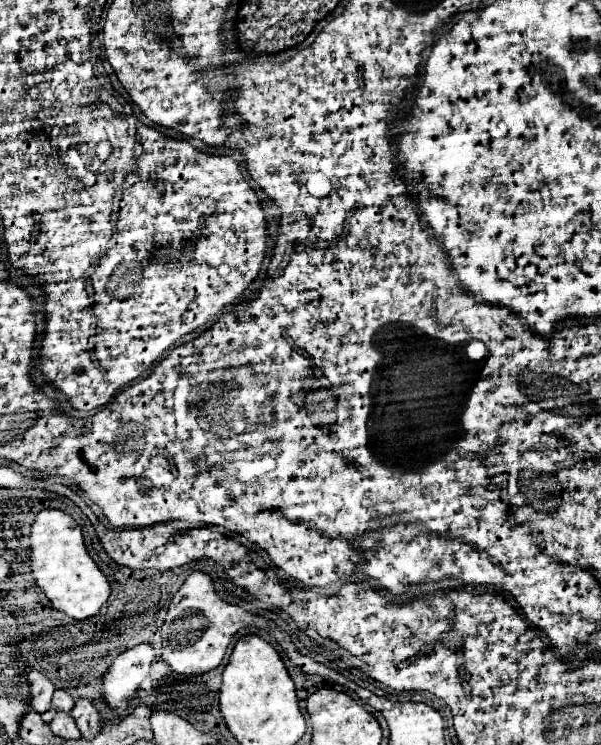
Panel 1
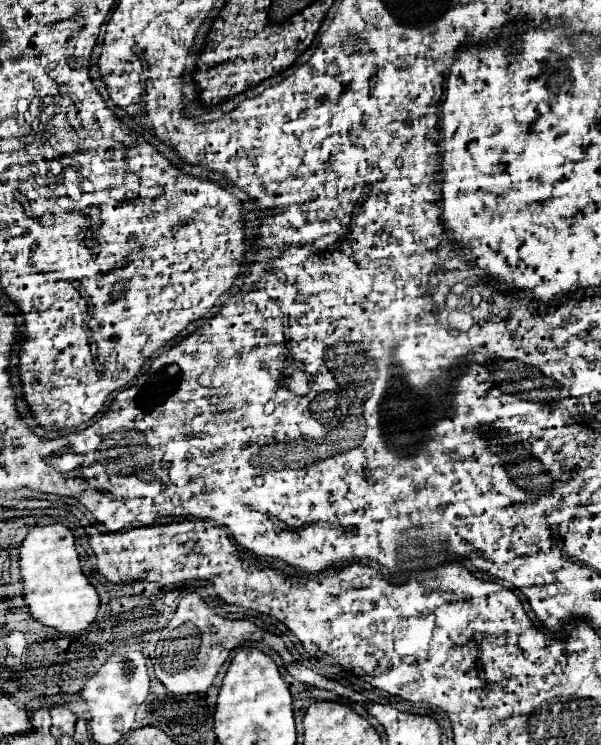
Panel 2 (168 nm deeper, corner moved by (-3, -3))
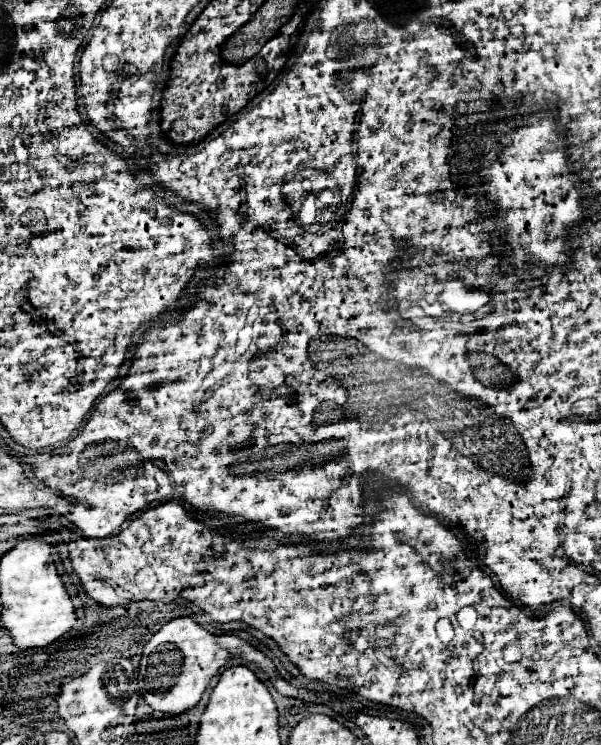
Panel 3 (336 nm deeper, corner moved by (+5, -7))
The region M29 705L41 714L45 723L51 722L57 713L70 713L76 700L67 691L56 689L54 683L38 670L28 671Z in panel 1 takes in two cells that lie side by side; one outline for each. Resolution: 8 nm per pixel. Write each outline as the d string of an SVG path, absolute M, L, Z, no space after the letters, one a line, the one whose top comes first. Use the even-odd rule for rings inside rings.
M38 670L28 671L27 681L29 683L29 705L32 711L36 713L44 714L50 709L51 701L53 698L54 683L44 676L42 672Z
M56 689L53 694L50 709L44 714L41 714L41 718L44 719L45 723L49 723L57 713L70 713L75 703L76 700L67 691Z

